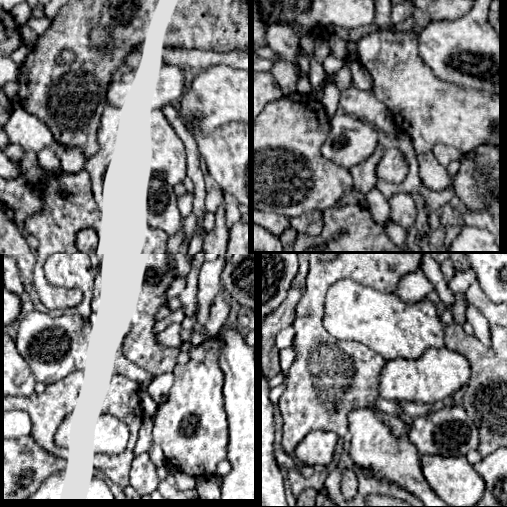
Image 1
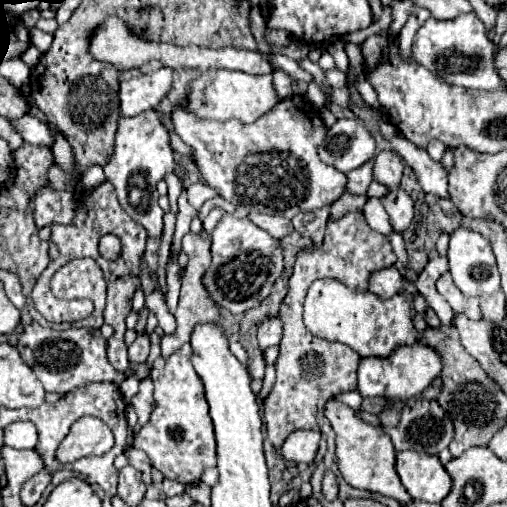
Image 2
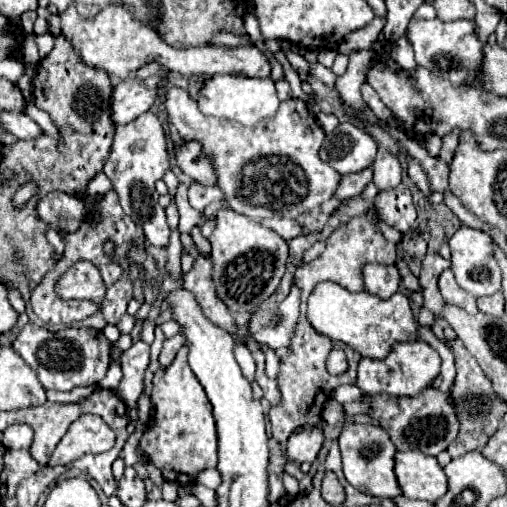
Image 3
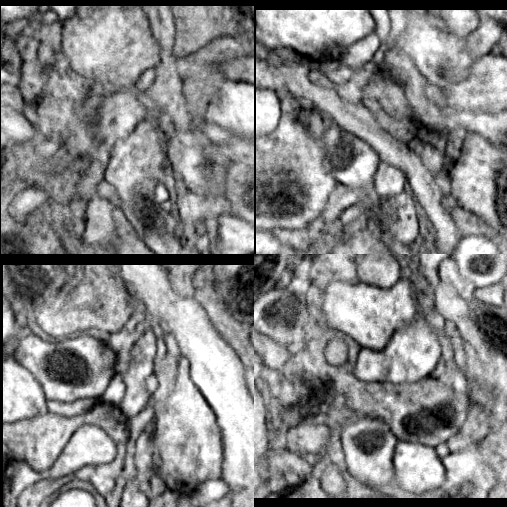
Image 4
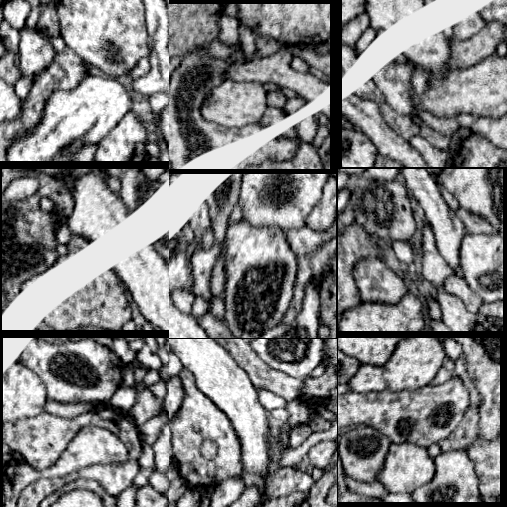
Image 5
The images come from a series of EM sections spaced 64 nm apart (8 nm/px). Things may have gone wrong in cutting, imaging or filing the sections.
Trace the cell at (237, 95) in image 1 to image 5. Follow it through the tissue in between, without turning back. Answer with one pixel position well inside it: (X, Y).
(235, 104)

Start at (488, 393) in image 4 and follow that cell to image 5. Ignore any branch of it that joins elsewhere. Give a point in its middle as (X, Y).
(467, 431)

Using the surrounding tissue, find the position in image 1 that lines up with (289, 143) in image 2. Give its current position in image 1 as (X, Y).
(292, 142)

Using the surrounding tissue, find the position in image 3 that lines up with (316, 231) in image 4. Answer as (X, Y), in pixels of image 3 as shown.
(314, 221)

